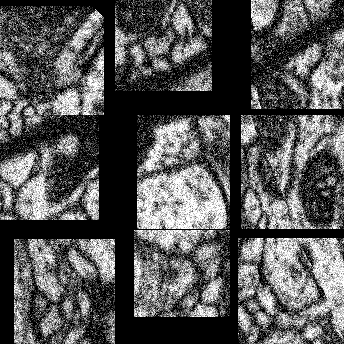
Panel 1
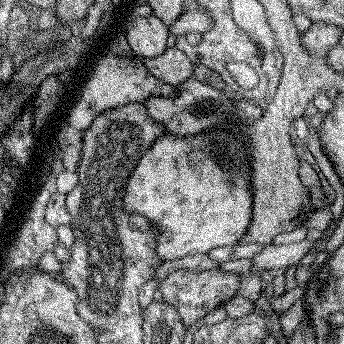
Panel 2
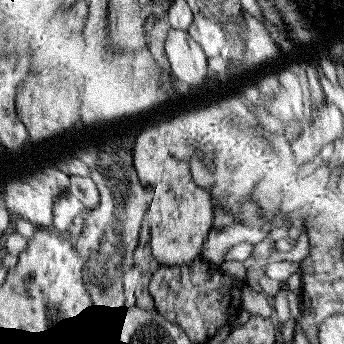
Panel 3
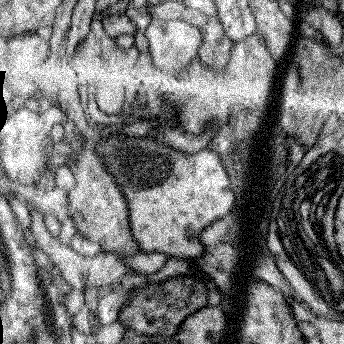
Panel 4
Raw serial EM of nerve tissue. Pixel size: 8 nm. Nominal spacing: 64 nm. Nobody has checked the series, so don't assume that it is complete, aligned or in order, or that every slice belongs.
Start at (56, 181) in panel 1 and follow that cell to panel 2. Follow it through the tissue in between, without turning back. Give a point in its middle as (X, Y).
(201, 105)

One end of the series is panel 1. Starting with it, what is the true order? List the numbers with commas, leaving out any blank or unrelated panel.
1, 3, 2, 4

